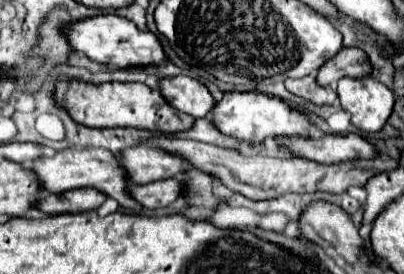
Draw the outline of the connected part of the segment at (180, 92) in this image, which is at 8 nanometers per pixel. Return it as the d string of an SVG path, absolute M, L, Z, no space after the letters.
M173 76L159 80L159 94L175 110L185 112L195 118L205 118L209 108L213 108L213 98L209 90L195 78Z

